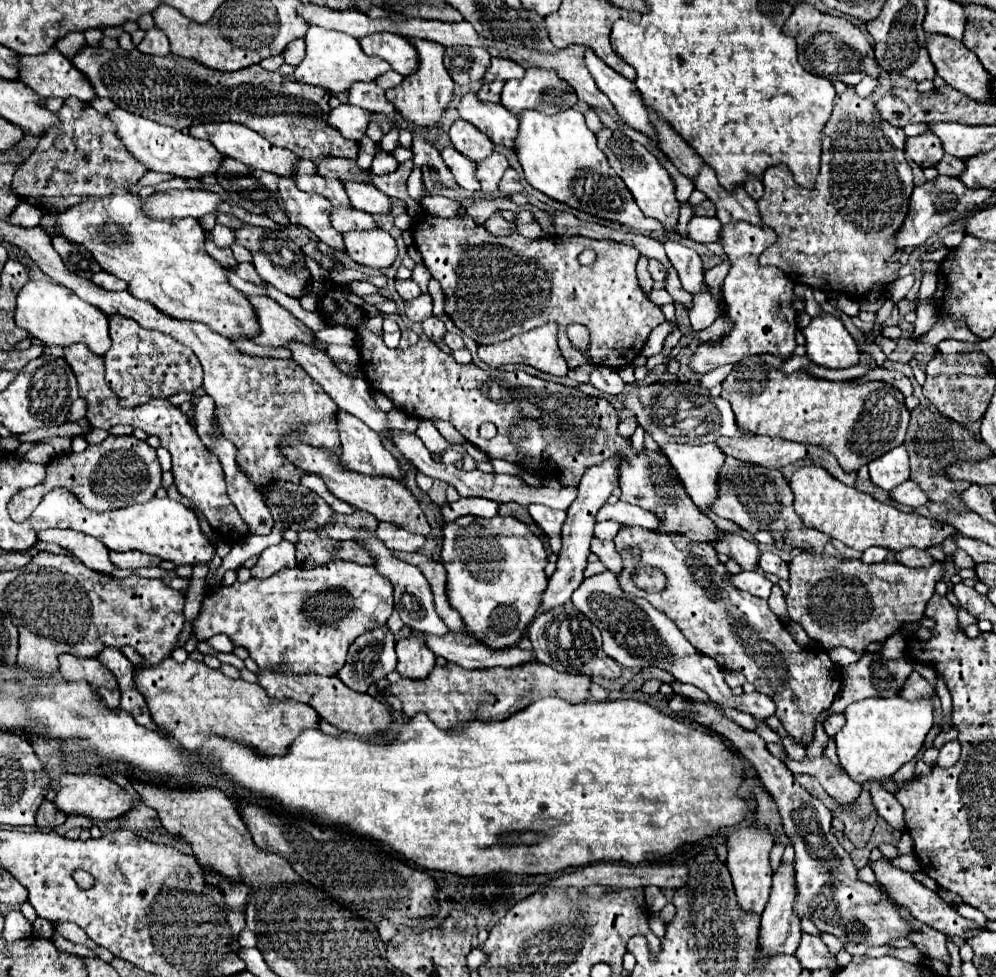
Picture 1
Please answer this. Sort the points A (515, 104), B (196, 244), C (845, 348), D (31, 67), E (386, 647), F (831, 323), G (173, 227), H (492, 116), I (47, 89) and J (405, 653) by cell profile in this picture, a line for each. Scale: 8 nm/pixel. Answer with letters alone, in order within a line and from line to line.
A
B G
C F
D I
E
H
J

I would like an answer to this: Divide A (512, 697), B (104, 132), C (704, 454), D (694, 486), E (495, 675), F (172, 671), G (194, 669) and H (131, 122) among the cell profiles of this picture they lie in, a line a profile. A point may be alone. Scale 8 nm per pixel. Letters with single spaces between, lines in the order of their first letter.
A E
B
C D
F G
H

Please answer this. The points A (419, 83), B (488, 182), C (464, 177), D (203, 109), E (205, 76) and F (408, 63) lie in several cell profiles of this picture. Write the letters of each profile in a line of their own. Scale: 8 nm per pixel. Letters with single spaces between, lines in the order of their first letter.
A
B
C
D E
F

